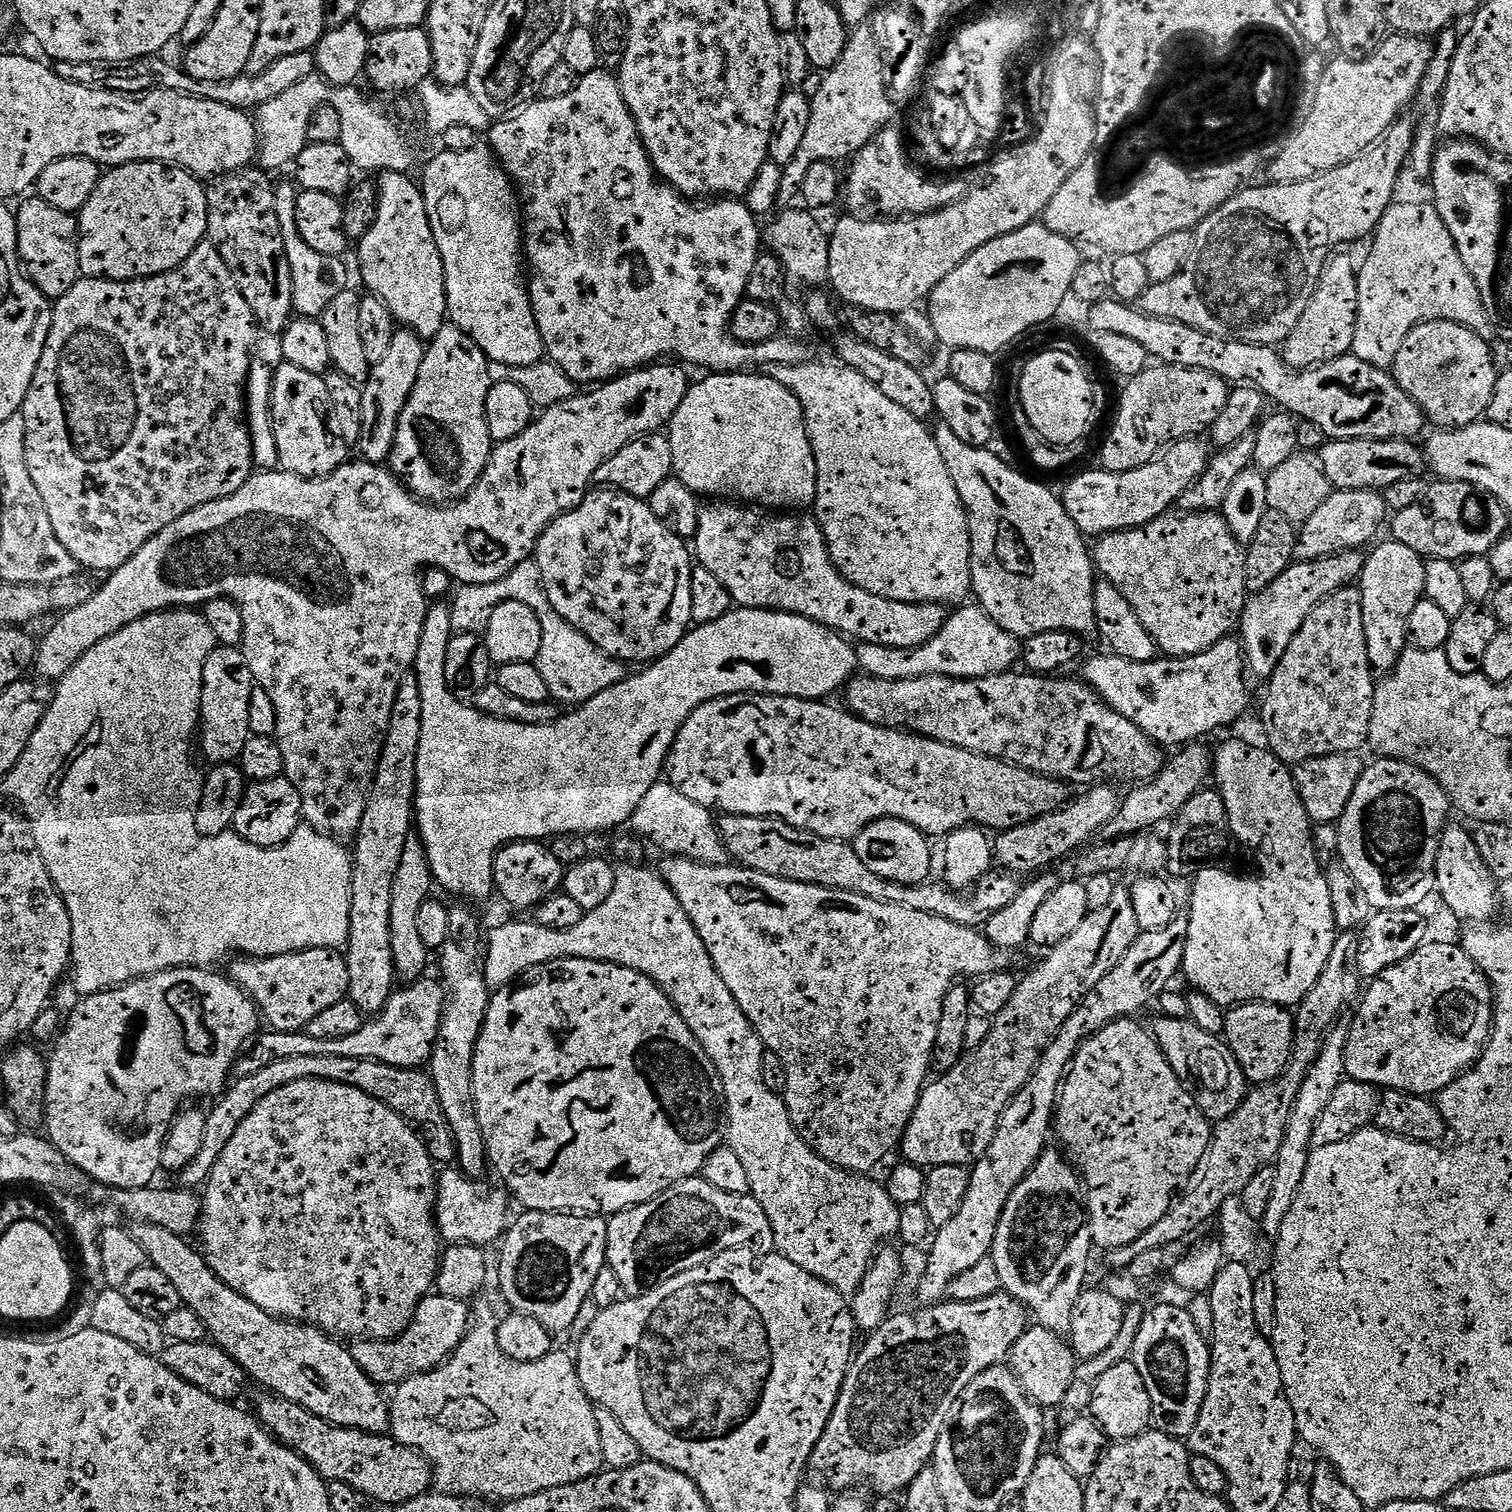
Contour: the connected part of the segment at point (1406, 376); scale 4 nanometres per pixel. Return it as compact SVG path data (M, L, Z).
M1426 321L1409 331L1390 375L1403 395L1415 402L1420 411L1436 426L1459 426L1469 419L1476 403L1494 383L1492 352L1489 341L1465 325L1450 321Z

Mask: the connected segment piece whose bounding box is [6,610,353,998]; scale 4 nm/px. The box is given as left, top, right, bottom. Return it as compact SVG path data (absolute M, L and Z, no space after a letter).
M168 610L163 614L153 614L151 616L143 616L142 619L128 624L120 632L108 636L102 642L98 642L98 646L94 646L86 653L78 663L74 665L66 675L61 676L55 685L56 697L52 700L52 705L48 704L44 709L44 716L41 717L40 723L37 724L31 736L28 737L27 745L20 754L20 759L16 761L12 771L6 777L8 783L8 792L14 799L20 803L19 811L22 813L23 819L26 821L29 832L32 833L32 840L36 844L36 851L40 853L42 862L46 866L46 870L50 874L53 886L60 893L60 897L64 899L66 910L70 914L70 922L72 923L72 951L70 953L70 976L72 972L72 988L77 992L77 997L93 996L99 992L107 992L109 988L118 988L122 984L129 984L131 980L140 980L144 976L153 976L159 972L165 972L171 968L182 968L185 966L212 966L215 960L220 960L223 956L231 957L233 954L239 954L244 958L259 958L262 956L277 956L278 954L290 954L291 952L301 952L302 950L310 950L311 948L330 948L339 949L348 942L348 904L349 891L351 888L351 874L353 857L350 855L349 849L343 848L339 839L331 836L325 836L323 832L316 831L315 828L301 826L296 829L296 833L288 839L285 844L279 844L276 848L259 848L250 842L246 842L241 838L235 830L225 830L219 832L216 836L204 836L196 828L196 803L200 800L200 785L202 783L202 772L192 765L192 756L188 753L188 735L193 735L194 725L198 720L198 705L200 702L200 675L204 669L204 663L213 648L217 647L217 640L214 634L204 621L203 615L196 610Z

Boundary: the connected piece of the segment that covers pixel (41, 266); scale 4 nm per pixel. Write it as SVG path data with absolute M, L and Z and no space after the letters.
M24 198L19 201L20 209L15 209L16 255L18 263L33 286L45 298L65 296L78 279L76 262L76 242L78 220L73 213L54 210L39 198Z

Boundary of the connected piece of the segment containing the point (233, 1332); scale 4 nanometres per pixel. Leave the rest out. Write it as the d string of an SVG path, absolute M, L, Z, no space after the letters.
M139 1223L130 1233L144 1251L145 1261L168 1279L170 1286L174 1286L174 1290L180 1295L181 1305L198 1316L211 1342L242 1368L249 1381L257 1380L271 1395L294 1402L335 1427L356 1428L360 1432L373 1434L384 1434L389 1431L389 1405L376 1393L377 1385L359 1368L358 1363L354 1362L349 1349L345 1345L340 1345L343 1343L339 1339L333 1338L320 1328L312 1327L311 1324L281 1320L278 1316L266 1314L264 1310L254 1306L247 1298L219 1280L209 1270L201 1253L193 1245L192 1249L183 1235L171 1233L170 1230L160 1226Z

